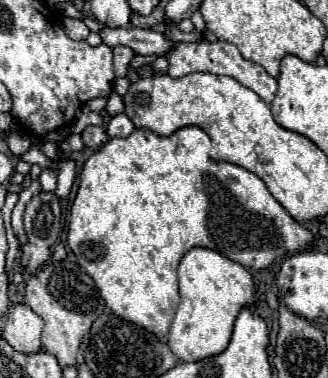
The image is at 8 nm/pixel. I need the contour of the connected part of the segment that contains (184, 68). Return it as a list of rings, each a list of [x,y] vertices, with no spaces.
[[[227,41],[177,43],[175,51],[171,51],[171,55],[167,55],[167,61],[169,61],[167,75],[171,75],[171,77],[183,77],[183,75],[189,75],[189,73],[195,73],[195,71],[205,71],[205,73],[213,73],[213,75],[227,75],[227,77],[237,79],[243,87],[253,89],[267,105],[273,101],[275,91],[277,91],[277,79],[271,77],[261,65],[243,59],[239,49],[233,43],[227,43]]]

